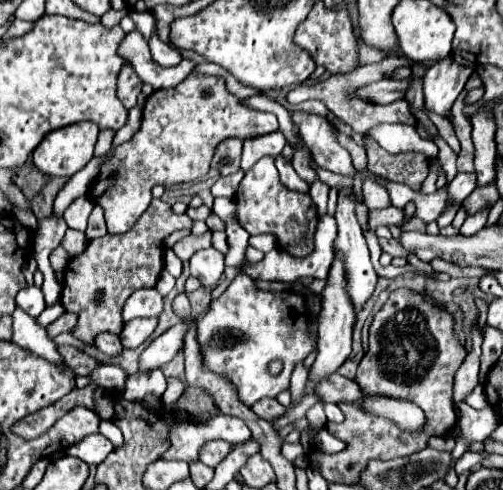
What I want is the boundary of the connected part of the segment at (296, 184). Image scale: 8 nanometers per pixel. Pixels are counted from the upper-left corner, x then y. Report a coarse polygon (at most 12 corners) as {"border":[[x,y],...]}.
{"border":[[281,155],[275,165],[281,183],[297,193],[309,193],[309,185],[301,181],[295,169]]}

